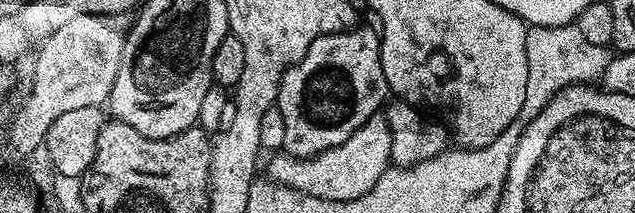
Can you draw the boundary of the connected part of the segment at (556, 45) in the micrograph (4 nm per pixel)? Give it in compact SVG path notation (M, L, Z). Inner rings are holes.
M577 23L558 27L536 27L531 25L525 36L525 54L528 57L528 86L524 89L524 106L518 120L525 122L536 118L561 88L574 84L594 82L605 77L613 59L613 51L604 46L593 45L585 39Z

